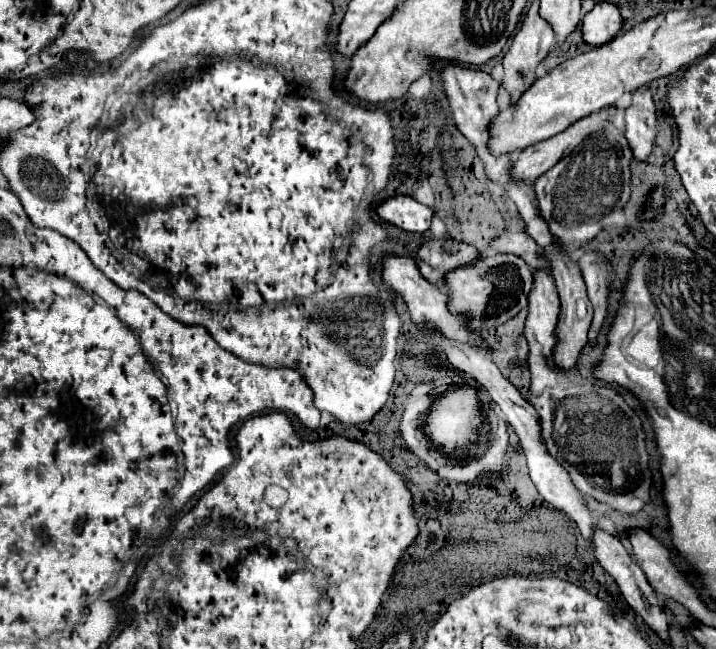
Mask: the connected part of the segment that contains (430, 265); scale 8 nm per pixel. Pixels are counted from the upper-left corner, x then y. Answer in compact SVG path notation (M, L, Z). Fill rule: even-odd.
M441 238L441 240L429 240L421 246L417 252L417 266L421 274L437 284L445 286L445 274L467 266L479 258L479 252L475 246L461 242L461 240L451 240L451 238Z

